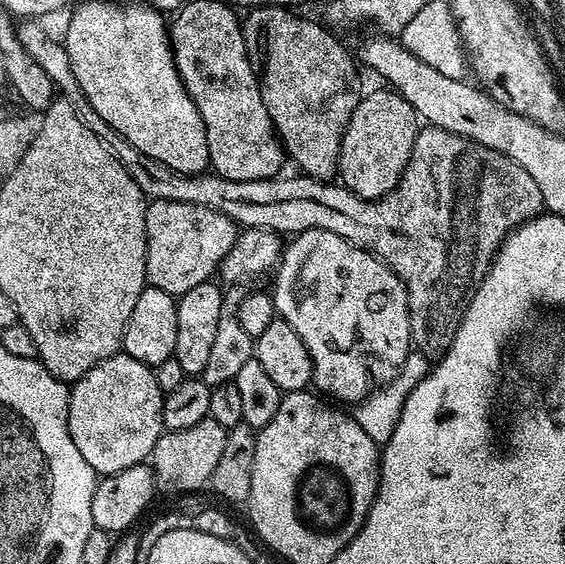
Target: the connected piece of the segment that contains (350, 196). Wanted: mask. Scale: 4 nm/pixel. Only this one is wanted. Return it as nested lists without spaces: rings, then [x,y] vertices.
[[[24,19],[19,22],[16,34],[22,47],[26,47],[26,55],[30,55],[30,59],[35,59],[42,66],[42,71],[50,75],[59,96],[70,103],[70,107],[74,107],[78,119],[82,119],[82,123],[86,123],[86,127],[90,127],[90,131],[94,131],[94,135],[102,139],[102,143],[118,159],[118,163],[126,167],[130,179],[138,183],[145,198],[152,201],[205,205],[226,214],[236,222],[237,226],[246,229],[269,229],[281,235],[295,235],[307,229],[334,231],[334,235],[342,235],[359,249],[376,254],[392,268],[398,279],[402,279],[408,292],[412,344],[429,358],[439,358],[451,347],[460,320],[464,318],[468,301],[475,295],[476,288],[488,274],[493,259],[500,252],[500,244],[508,238],[513,229],[525,225],[534,217],[539,217],[544,209],[542,191],[538,191],[534,179],[530,179],[530,174],[522,167],[518,167],[514,159],[490,147],[484,147],[482,143],[476,143],[462,135],[454,135],[454,131],[446,131],[442,127],[429,124],[425,124],[414,139],[413,150],[410,151],[409,162],[406,163],[400,182],[388,194],[375,201],[360,198],[343,184],[320,181],[316,177],[303,175],[235,181],[217,177],[211,171],[195,173],[192,177],[178,173],[158,163],[158,159],[142,155],[138,147],[126,143],[126,139],[122,139],[122,135],[118,135],[118,131],[114,131],[114,127],[110,127],[110,123],[106,123],[106,119],[102,119],[102,115],[98,115],[98,111],[90,107],[90,99],[86,99],[82,87],[78,87],[78,79],[74,79],[74,71],[70,67],[70,55],[66,55],[63,44],[57,38],[55,41],[40,25],[43,24],[36,19]]]

